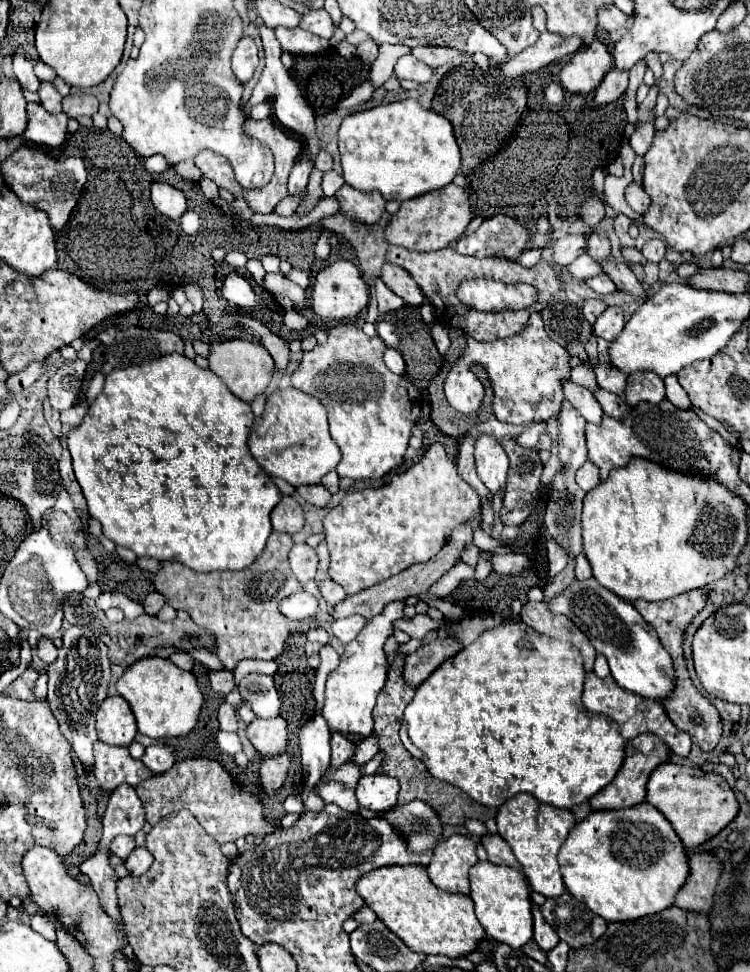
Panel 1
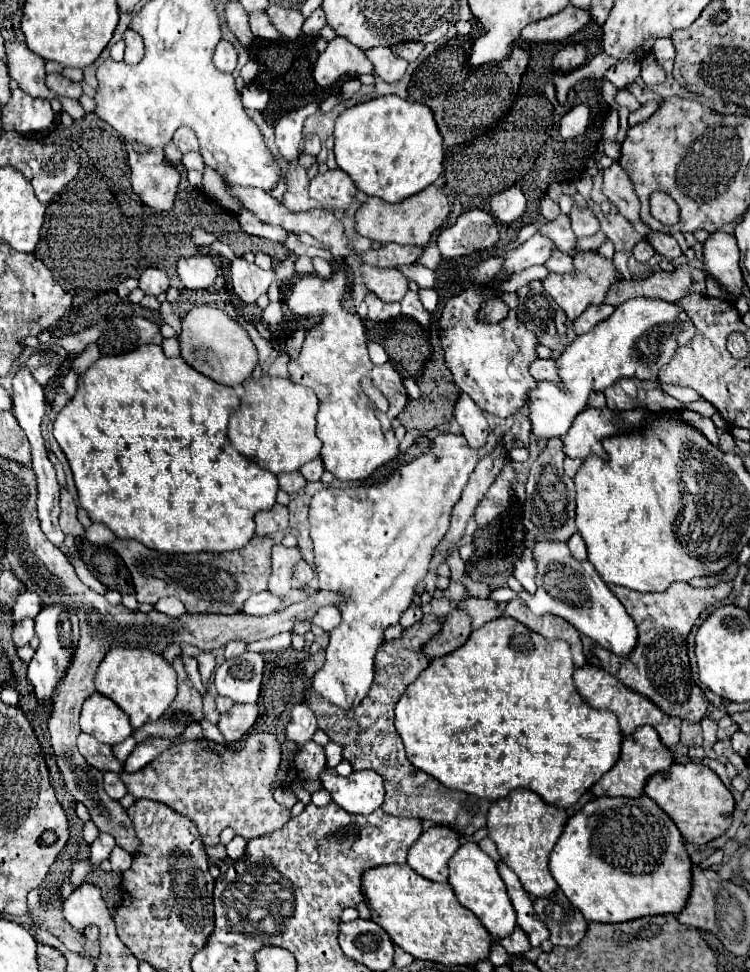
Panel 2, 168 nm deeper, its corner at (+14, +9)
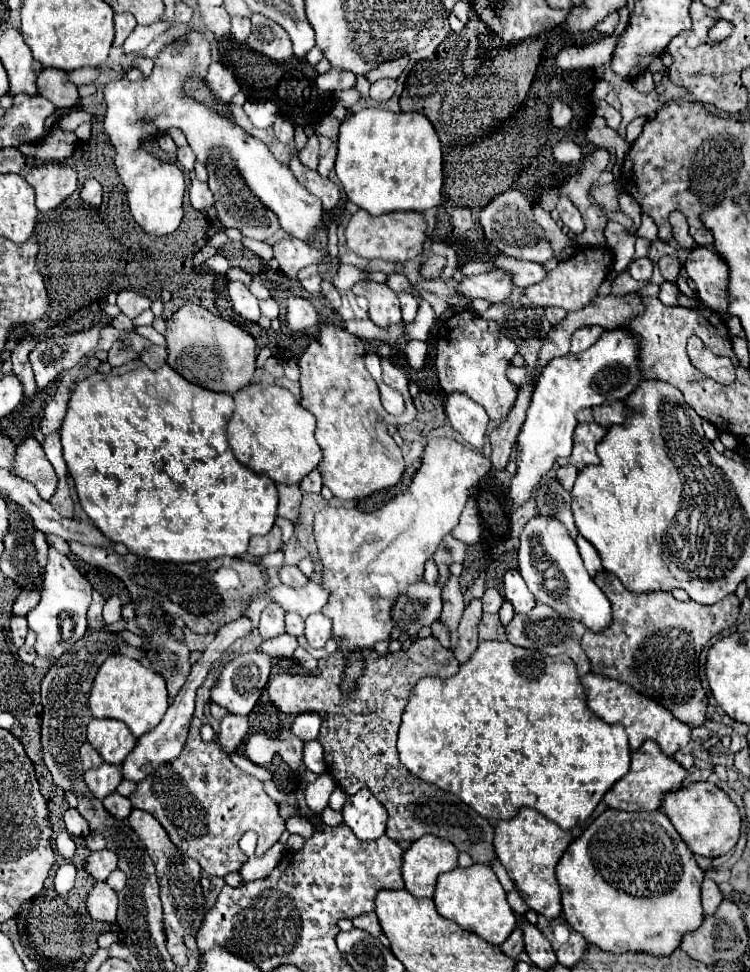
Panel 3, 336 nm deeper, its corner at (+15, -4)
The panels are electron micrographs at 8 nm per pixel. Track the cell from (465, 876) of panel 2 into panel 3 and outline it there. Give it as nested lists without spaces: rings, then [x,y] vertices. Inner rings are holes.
[[[471,865],[469,869],[453,869],[439,875],[435,895],[437,913],[449,921],[455,921],[465,931],[471,931],[491,945],[501,945],[515,929],[515,915],[507,903],[507,895],[497,879],[497,875],[485,865]]]

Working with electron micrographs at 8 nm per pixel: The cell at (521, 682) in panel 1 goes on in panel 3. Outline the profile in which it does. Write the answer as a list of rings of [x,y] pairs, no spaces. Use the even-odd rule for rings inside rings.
[[[507,641],[479,643],[471,659],[449,679],[421,679],[403,711],[397,749],[413,775],[457,795],[485,819],[509,821],[521,807],[533,807],[563,829],[585,821],[631,763],[625,729],[605,723],[587,707],[585,687],[569,655],[549,657]]]

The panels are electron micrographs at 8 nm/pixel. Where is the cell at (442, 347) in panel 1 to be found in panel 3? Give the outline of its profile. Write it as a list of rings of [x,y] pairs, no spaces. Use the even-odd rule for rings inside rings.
[[[397,293],[399,303],[401,303],[401,311],[403,311],[403,321],[411,323],[417,315],[417,299],[411,293]]]

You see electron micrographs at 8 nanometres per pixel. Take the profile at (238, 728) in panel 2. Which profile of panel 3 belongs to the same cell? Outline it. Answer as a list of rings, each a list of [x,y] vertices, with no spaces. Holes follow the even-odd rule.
[[[227,713],[227,715],[221,719],[221,733],[219,733],[217,743],[219,743],[219,745],[223,747],[223,751],[227,751],[227,753],[237,751],[239,743],[245,739],[247,731],[249,731],[249,721],[247,721],[247,717]]]

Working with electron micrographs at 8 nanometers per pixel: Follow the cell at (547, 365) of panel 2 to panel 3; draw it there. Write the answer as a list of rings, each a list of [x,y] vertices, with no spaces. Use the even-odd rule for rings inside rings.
[[[509,365],[509,367],[507,367],[507,379],[509,379],[513,385],[521,387],[521,385],[525,385],[525,383],[529,381],[529,371],[527,371],[525,367],[513,367],[513,365]]]

